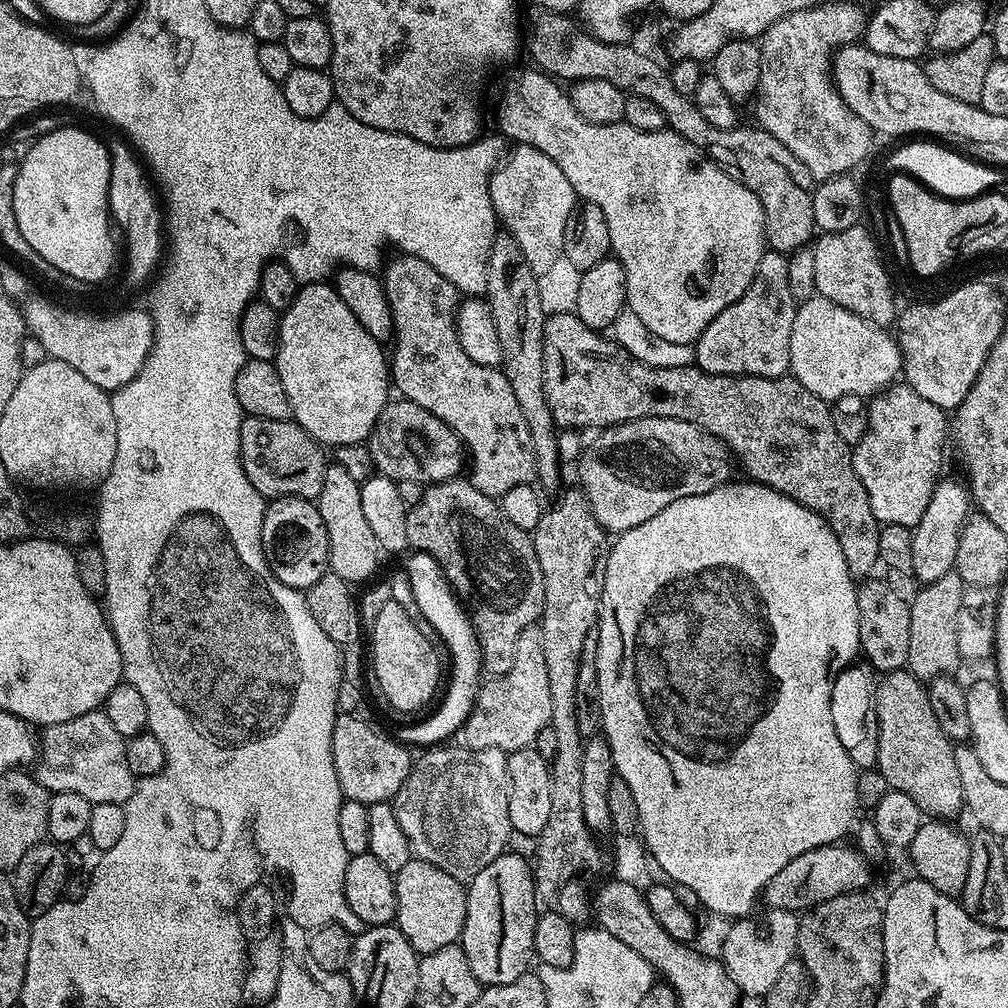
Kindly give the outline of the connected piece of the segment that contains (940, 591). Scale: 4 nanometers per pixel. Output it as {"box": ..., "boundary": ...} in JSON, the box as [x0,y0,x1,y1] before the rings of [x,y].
{"box":[906,570,966,682],"boundary":[[[954,570],[945,574],[942,578],[938,578],[934,582],[923,585],[919,589],[921,592],[910,600],[910,646],[909,658],[906,668],[909,672],[917,677],[921,682],[929,682],[941,674],[951,673],[952,667],[961,663],[958,654],[958,634],[956,627],[958,626],[958,610],[960,603],[966,591],[966,585],[962,582],[962,578]]]}

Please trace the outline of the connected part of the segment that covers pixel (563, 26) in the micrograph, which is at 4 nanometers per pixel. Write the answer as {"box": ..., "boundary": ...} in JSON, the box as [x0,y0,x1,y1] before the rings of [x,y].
{"box":[526,11,814,254],"boundary":[[[541,11],[540,17],[532,24],[532,33],[526,36],[526,48],[532,55],[532,60],[537,69],[548,73],[549,76],[559,77],[561,81],[575,82],[577,80],[601,80],[610,82],[610,86],[618,86],[625,97],[637,96],[638,98],[650,98],[658,110],[662,110],[665,125],[671,131],[677,132],[686,142],[690,142],[698,151],[703,152],[709,160],[713,160],[723,172],[730,174],[742,186],[746,186],[758,198],[758,202],[764,211],[764,239],[767,247],[773,252],[781,254],[791,254],[797,248],[807,245],[814,236],[814,206],[812,205],[812,190],[814,187],[814,177],[809,172],[797,156],[786,147],[779,136],[772,136],[763,127],[743,128],[719,128],[710,126],[706,118],[696,108],[695,99],[678,94],[670,82],[665,65],[655,64],[643,51],[637,50],[631,43],[611,44],[608,40],[598,40],[591,32],[583,27],[576,28],[576,24],[571,19],[571,15],[562,12]]]}

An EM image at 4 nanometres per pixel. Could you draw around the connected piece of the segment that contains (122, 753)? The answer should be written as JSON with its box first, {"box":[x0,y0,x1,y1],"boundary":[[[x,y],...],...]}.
{"box":[34,710,138,806],"boundary":[[[103,710],[87,712],[70,722],[45,727],[43,732],[40,769],[35,769],[34,775],[49,793],[82,794],[82,798],[92,805],[110,802],[121,806],[136,793],[138,777],[126,762],[125,737],[114,730]]]}

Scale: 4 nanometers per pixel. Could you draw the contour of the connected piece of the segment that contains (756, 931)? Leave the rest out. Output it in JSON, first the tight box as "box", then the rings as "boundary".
{"box":[719,908,800,997],"boundary":[[[774,908],[765,913],[761,920],[740,918],[732,922],[719,956],[724,969],[745,997],[765,997],[779,976],[786,972],[789,967],[787,964],[797,955],[796,939],[800,925],[797,913],[781,908]]]}

